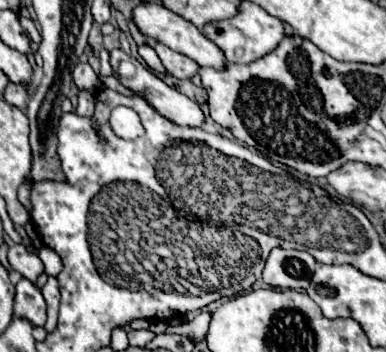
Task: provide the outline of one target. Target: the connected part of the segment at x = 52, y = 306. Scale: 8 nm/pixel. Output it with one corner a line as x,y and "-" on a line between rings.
48,277
48,283
42,287
42,295
48,303
48,321
44,329
50,333
56,329
56,319
58,319
58,305
60,305
60,287
56,277

